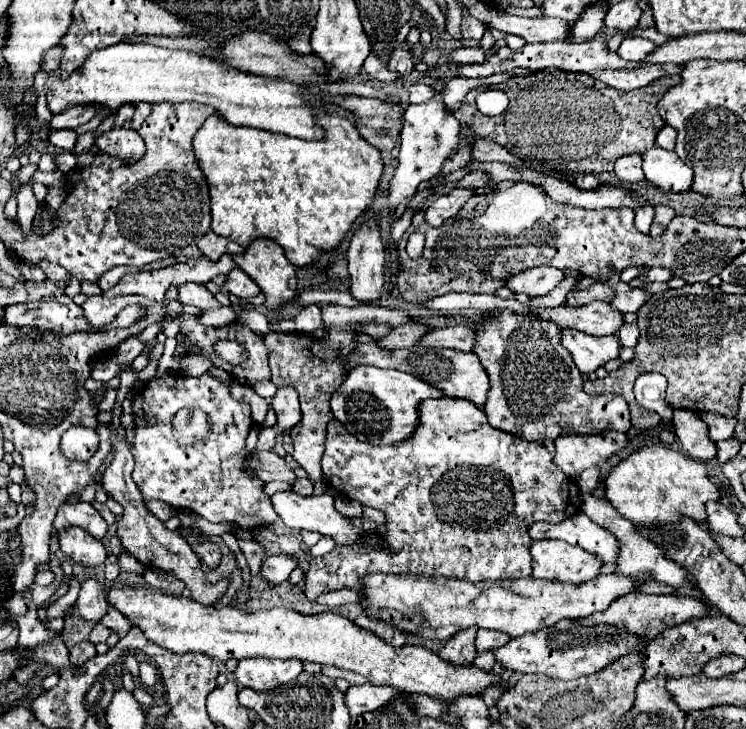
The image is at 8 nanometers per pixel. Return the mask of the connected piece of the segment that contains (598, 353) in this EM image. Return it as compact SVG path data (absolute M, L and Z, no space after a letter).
M570 328L562 330L560 344L572 354L574 364L582 374L592 374L596 368L616 358L620 352L618 336L592 336Z

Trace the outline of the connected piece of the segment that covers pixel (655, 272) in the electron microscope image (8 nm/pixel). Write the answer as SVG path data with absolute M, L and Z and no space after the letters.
M652 268L648 274L636 276L638 280L648 280L648 282L668 282L672 278L672 272L666 268Z

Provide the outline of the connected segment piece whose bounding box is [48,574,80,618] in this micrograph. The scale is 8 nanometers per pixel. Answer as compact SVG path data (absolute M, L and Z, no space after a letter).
M72 574L68 592L66 592L62 598L58 598L56 602L52 602L52 604L48 606L48 618L64 616L64 612L66 612L66 610L76 602L76 598L78 598L78 590L80 590L80 582L78 582L78 578Z

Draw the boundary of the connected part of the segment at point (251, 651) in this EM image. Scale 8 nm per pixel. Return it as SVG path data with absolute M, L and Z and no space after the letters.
M118 588L108 592L108 602L120 610L134 626L140 626L140 630L152 640L154 644L160 644L162 648L168 648L172 652L202 652L214 660L244 660L244 658L282 658L282 660L302 660L302 662L316 662L320 666L336 666L344 668L350 672L362 674L370 684L374 686L392 686L400 692L410 692L410 694L426 694L426 696L438 696L444 700L458 698L458 696L470 696L470 694L482 694L486 686L500 684L504 686L504 680L494 678L490 672L482 672L474 666L452 666L440 656L432 654L424 646L392 646L372 634L366 628L356 626L352 620L340 616L340 614L300 614L296 610L286 610L286 608L272 608L272 610L256 610L256 612L246 612L236 606L204 606L192 598L184 596L168 596L162 592L152 592L144 588Z

